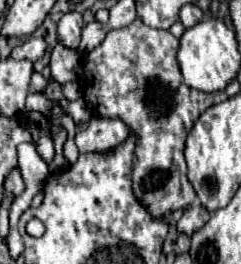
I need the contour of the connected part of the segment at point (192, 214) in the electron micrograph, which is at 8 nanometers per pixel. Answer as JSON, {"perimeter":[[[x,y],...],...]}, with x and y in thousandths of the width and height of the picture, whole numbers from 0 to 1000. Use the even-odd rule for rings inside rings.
{"perimeter":[[[788,780],[763,795],[755,826],[739,833],[730,864],[747,886],[772,886],[772,894],[797,894],[805,879],[822,879],[855,841],[871,833],[871,811],[846,780]]]}

